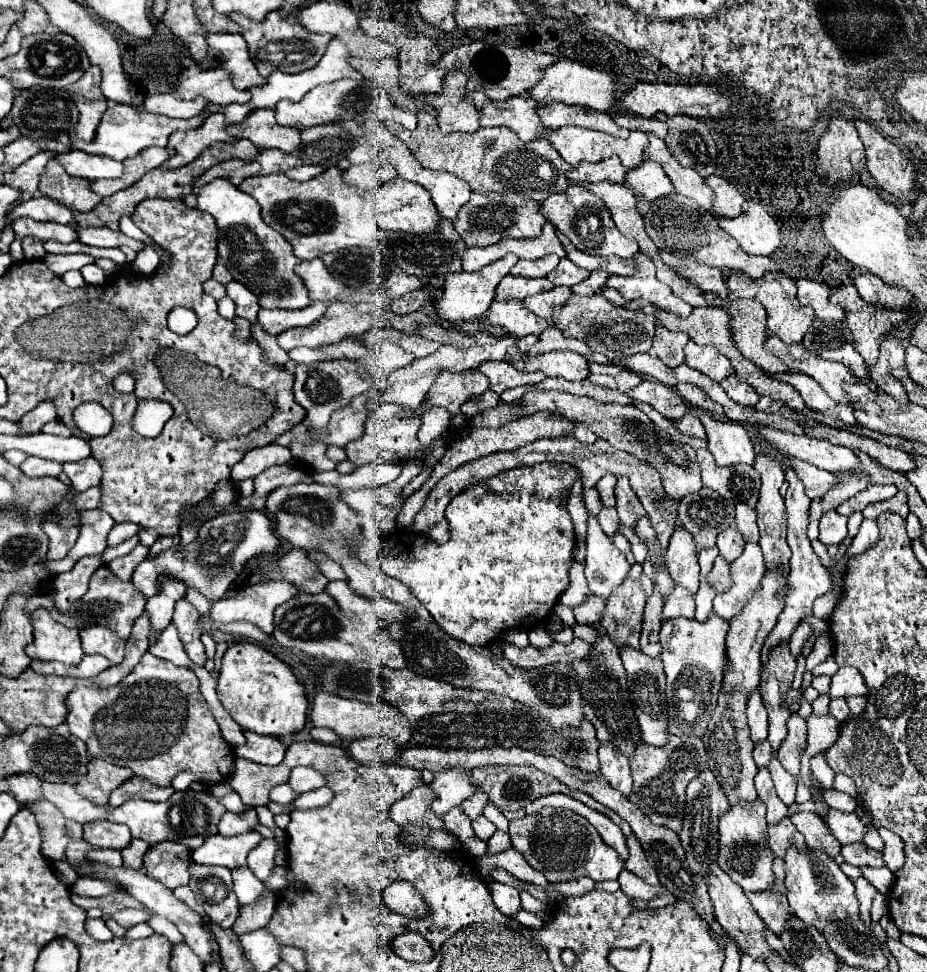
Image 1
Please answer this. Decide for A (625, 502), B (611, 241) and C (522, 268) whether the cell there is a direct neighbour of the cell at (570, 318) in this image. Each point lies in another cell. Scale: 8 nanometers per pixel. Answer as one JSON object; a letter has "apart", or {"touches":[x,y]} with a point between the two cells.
{"A":"apart","B":"apart","C":"apart"}

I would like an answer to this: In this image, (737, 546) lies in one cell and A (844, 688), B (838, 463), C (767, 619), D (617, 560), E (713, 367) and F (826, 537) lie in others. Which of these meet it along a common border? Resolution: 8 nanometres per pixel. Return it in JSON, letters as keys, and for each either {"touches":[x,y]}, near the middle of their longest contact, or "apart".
{"A":"apart","B":"apart","C":"apart","D":"apart","E":"apart","F":"apart"}

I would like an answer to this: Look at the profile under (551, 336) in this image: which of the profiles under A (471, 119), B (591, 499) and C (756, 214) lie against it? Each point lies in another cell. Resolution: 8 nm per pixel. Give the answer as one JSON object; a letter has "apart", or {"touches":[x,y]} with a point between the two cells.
{"A":"apart","B":"apart","C":"apart"}

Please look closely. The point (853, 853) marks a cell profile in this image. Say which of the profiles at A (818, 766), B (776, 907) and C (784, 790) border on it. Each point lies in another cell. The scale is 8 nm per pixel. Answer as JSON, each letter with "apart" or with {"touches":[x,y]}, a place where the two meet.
{"A":"apart","B":"apart","C":"apart"}

